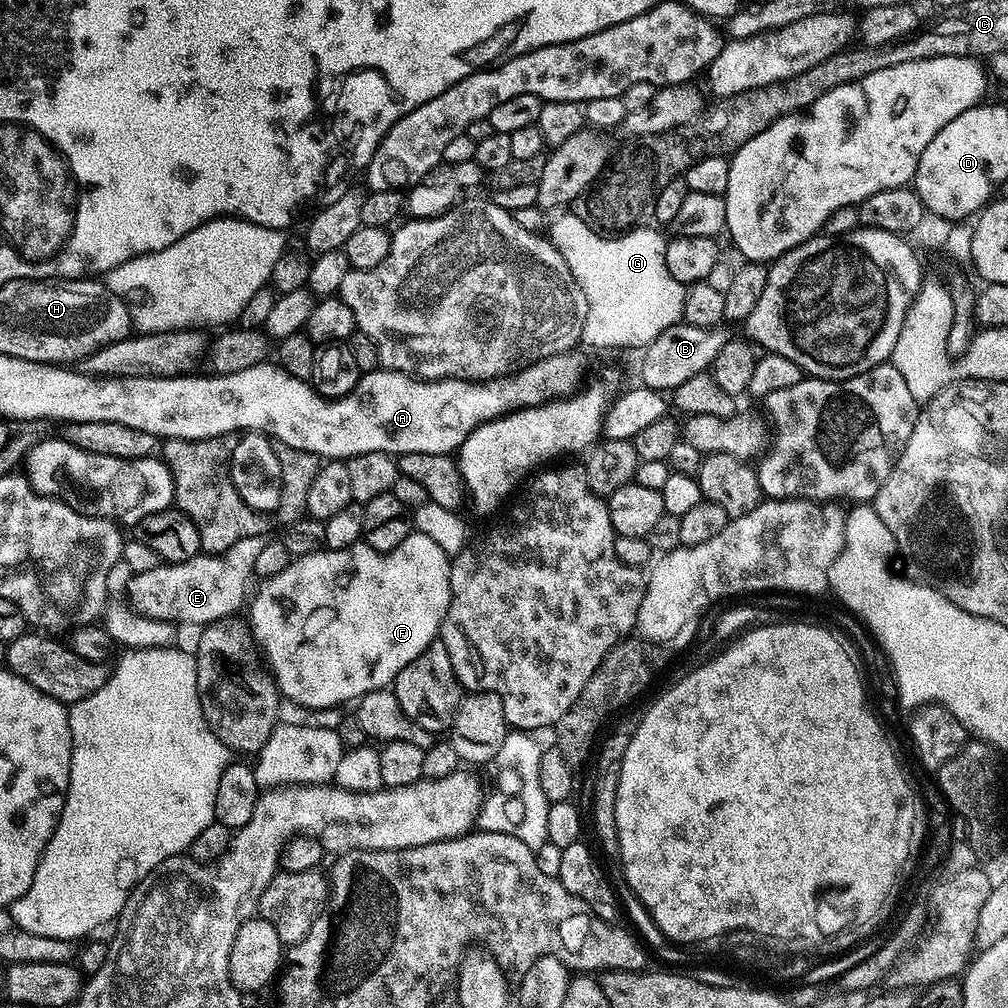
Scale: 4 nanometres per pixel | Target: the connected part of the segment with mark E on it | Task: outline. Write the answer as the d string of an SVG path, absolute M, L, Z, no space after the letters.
M267 533L242 538L221 554L204 552L186 562L166 562L154 570L133 573L129 577L128 602L135 612L150 619L171 624L194 624L197 628L235 615L247 601L248 582L255 575L254 565L269 539Z

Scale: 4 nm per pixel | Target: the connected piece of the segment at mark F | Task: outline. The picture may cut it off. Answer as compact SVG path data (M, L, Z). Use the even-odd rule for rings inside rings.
M413 534L407 536L392 552L374 552L371 551L367 544L361 542L353 544L350 550L343 552L333 552L323 550L314 553L308 553L305 556L297 556L291 564L282 570L282 574L273 576L263 581L264 589L251 597L252 616L250 615L250 627L252 635L255 636L257 645L262 649L267 663L270 665L270 671L276 678L276 686L280 689L281 697L285 701L293 700L296 704L301 704L304 708L332 708L335 704L344 704L347 700L351 702L359 701L361 696L367 692L373 692L379 688L388 688L395 681L396 676L426 646L430 646L432 640L437 639L440 634L440 627L446 618L446 610L450 606L452 591L450 590L450 570L452 569L452 560L444 552L438 550L430 542L430 538Z

